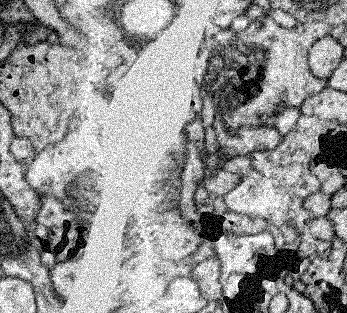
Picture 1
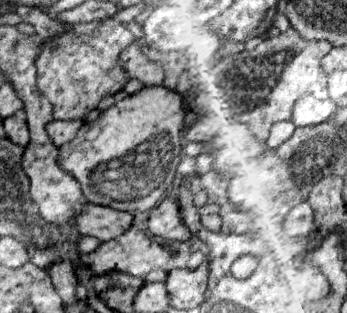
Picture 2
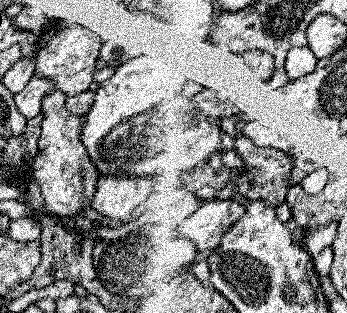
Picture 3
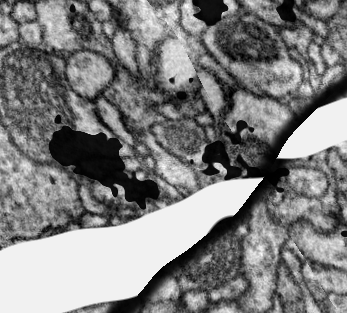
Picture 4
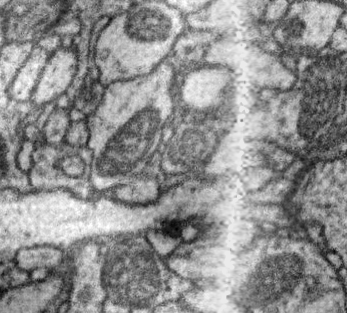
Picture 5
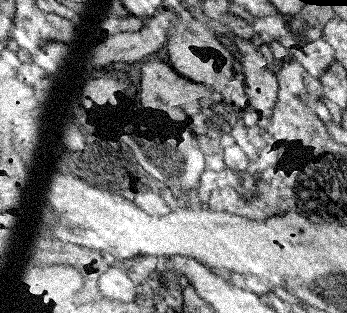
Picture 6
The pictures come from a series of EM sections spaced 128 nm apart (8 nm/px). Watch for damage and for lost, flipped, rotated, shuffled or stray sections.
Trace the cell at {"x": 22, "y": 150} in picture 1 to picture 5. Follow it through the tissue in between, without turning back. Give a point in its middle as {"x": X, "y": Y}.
{"x": 77, "y": 135}

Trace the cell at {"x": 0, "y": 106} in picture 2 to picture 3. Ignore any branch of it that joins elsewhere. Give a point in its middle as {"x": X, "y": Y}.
{"x": 20, "y": 74}

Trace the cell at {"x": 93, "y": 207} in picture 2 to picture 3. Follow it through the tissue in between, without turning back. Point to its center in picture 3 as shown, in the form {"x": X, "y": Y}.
{"x": 117, "y": 199}

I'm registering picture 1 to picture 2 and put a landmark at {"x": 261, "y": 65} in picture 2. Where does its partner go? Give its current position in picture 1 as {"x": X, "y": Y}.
{"x": 253, "y": 49}

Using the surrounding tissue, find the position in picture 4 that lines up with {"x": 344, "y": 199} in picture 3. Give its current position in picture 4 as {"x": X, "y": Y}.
{"x": 34, "y": 208}

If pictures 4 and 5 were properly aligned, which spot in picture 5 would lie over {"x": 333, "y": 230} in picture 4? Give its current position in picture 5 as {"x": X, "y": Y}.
{"x": 27, "y": 210}

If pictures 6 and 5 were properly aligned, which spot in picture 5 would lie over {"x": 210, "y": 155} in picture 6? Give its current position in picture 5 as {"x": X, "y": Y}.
{"x": 89, "y": 131}

